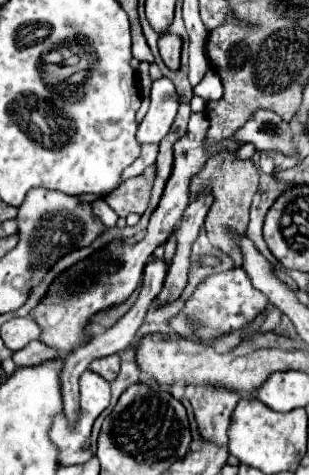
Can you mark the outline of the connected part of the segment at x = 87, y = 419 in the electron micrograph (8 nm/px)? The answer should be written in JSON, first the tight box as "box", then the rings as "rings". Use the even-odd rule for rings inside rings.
{"box":[78,369,110,439],"rings":[[[86,369],[80,375],[80,421],[78,435],[82,439],[90,439],[90,429],[96,417],[110,403],[110,383],[102,379],[98,373]]]}

